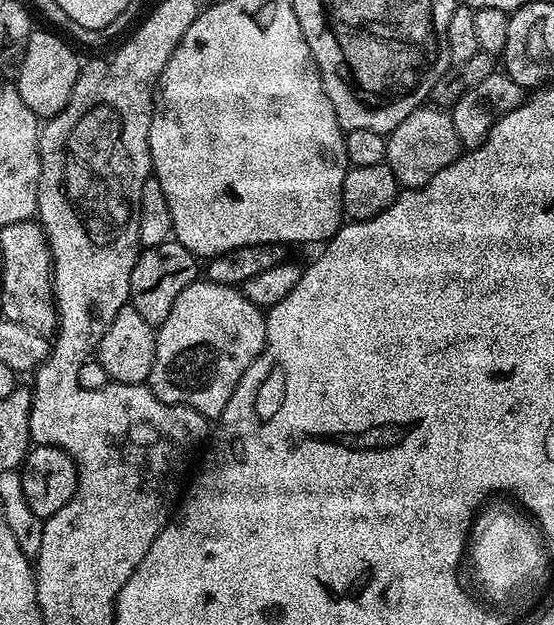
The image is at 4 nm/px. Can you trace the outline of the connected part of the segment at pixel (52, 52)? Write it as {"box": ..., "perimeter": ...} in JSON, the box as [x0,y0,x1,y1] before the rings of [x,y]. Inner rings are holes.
{"box":[16,29,80,121],"perimeter":[[[35,29],[30,34],[28,49],[24,49],[22,58],[16,67],[18,70],[16,86],[20,97],[24,105],[28,105],[28,109],[32,109],[32,113],[42,121],[58,115],[68,105],[80,70],[80,58],[78,59],[77,53],[61,39],[63,38],[61,34],[50,31]]]}

